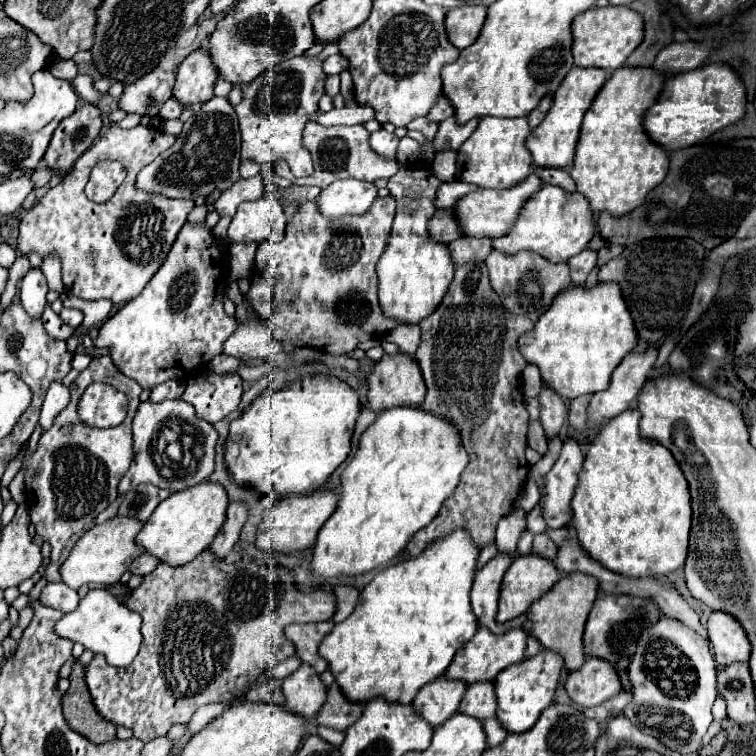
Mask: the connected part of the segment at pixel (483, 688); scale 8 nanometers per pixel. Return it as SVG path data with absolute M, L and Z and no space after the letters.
M479 682L471 684L459 704L459 712L487 720L495 716L495 684Z

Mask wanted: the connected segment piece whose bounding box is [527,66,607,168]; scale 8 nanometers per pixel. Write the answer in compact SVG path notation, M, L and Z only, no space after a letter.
M579 66L571 68L571 72L565 76L563 84L555 92L553 106L547 112L545 120L531 132L531 140L527 140L527 148L533 156L533 164L543 168L569 168L573 164L583 116L589 110L601 86L605 84L605 80L607 80L607 72L603 68L579 68Z

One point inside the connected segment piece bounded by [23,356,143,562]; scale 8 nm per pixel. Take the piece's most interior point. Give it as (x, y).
(69, 480)

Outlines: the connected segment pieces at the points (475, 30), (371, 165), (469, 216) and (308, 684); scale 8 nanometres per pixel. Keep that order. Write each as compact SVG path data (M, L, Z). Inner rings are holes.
M459 6L449 10L445 18L445 28L451 44L457 46L459 50L471 46L477 40L485 24L485 18L487 18L487 8L479 6Z
M309 122L305 126L305 132L303 132L303 142L311 152L313 166L315 166L315 172L309 178L295 178L291 174L291 170L287 168L287 160L277 160L275 162L275 172L281 178L287 178L289 182L293 182L297 186L319 186L323 190L331 182L343 180L343 178L359 178L359 180L375 182L377 178L391 178L399 170L399 164L397 164L395 158L393 160L383 160L379 154L373 152L373 148L369 144L369 132L363 126L331 126L331 128L323 128L321 124Z
M535 166L535 170L527 176L527 180L519 182L515 188L507 188L507 190L489 190L489 188L479 188L467 196L463 196L459 200L459 204L455 206L455 214L459 214L459 224L465 236L491 236L491 238L499 238L505 236L511 230L511 224L515 224L515 220L519 218L519 212L523 208L523 204L527 204L527 200L545 186L543 180L539 180L539 172L541 168Z
M301 664L293 674L289 674L283 680L283 694L285 706L305 716L313 724L309 734L315 734L317 732L315 714L319 712L319 708L327 698L327 686L323 684L315 668L311 668L311 664Z

